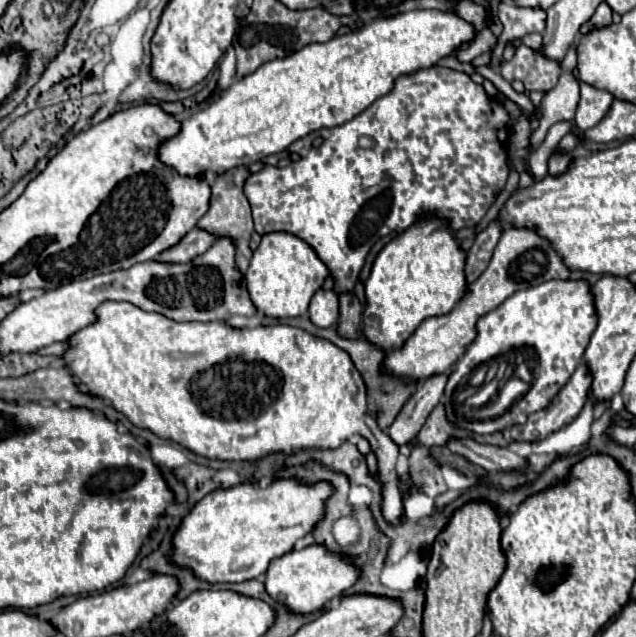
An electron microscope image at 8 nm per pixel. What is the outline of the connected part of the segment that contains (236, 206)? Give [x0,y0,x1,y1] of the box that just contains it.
[197,169,253,273]

